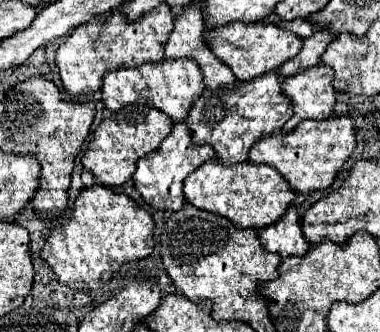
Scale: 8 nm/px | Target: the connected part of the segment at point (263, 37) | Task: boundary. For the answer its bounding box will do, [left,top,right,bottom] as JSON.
[203,22,303,82]

